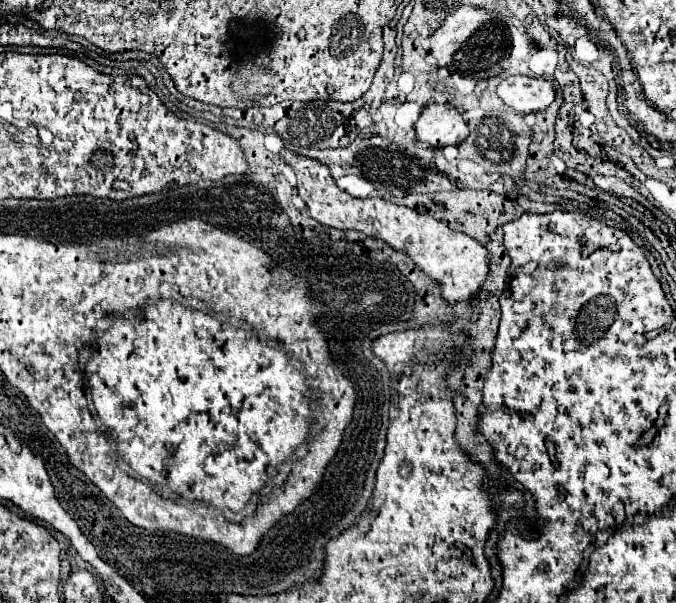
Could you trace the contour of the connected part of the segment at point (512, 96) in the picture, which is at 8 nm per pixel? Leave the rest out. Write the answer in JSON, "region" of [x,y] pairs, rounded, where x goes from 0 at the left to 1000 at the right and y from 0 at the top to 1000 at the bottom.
{"region":[[[760,124],[737,141],[737,161],[763,187],[793,187],[820,167],[820,141],[808,131]]]}

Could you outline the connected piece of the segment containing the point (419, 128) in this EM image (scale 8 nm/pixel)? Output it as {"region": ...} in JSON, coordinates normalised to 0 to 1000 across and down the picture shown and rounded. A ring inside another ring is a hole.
{"region":[[[630,174],[615,207],[615,231],[636,237],[639,244],[678,240],[692,227],[692,207],[683,191],[663,174]]]}

